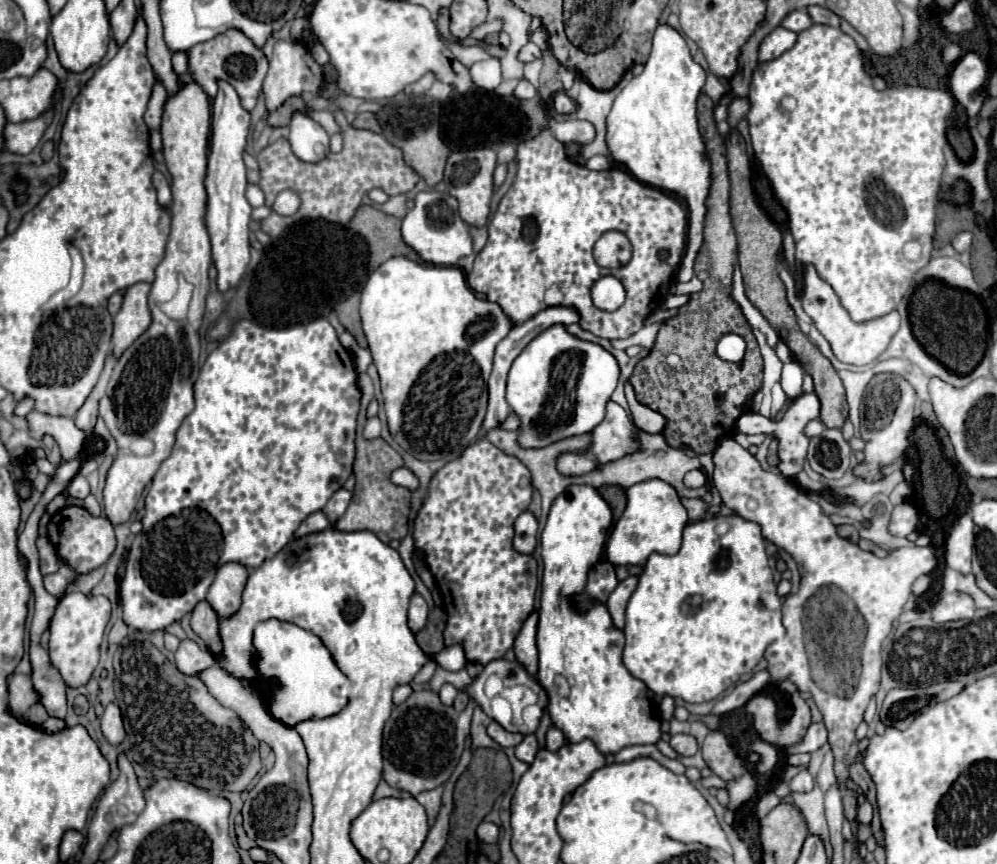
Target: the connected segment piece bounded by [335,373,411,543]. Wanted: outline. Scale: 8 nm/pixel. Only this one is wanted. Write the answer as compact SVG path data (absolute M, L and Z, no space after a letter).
M359 373L357 385L363 393L361 397L361 411L359 411L359 419L357 419L357 453L355 453L355 463L353 463L353 473L357 477L357 485L353 491L353 501L347 507L345 515L341 519L337 519L335 527L339 531L373 531L381 541L389 543L393 539L403 539L407 535L407 515L409 515L409 499L411 499L411 491L405 487L399 487L395 483L391 483L391 471L401 467L401 455L391 449L381 437L373 439L373 441L365 441L363 439L363 425L367 421L365 417L365 409L369 405L369 401L373 399L373 383L369 379L367 373Z

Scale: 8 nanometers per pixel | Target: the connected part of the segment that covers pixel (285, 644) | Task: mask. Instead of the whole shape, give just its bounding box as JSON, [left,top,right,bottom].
[251,619,349,727]

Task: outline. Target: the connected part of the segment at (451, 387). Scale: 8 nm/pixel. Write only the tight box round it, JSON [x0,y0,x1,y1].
[360,257,513,461]

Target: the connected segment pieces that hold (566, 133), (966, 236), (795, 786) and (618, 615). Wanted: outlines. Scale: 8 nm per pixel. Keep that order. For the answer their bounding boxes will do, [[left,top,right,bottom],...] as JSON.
[[549,117,595,143],[953,233,973,253],[789,769,813,791],[607,575,639,629]]

